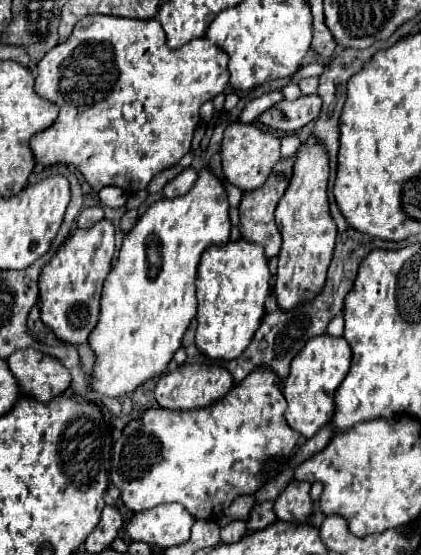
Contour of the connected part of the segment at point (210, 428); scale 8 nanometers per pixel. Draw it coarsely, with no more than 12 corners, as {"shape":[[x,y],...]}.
{"shape":[[282,383],[146,409],[114,443],[132,511],[216,519],[292,455]]}

